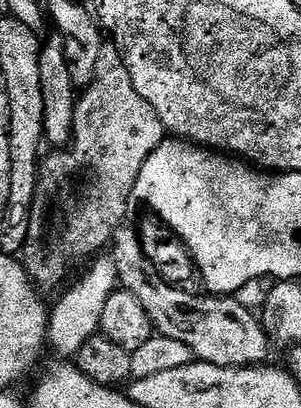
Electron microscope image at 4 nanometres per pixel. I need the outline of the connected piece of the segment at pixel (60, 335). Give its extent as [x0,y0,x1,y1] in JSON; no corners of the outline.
[47,257,118,360]

